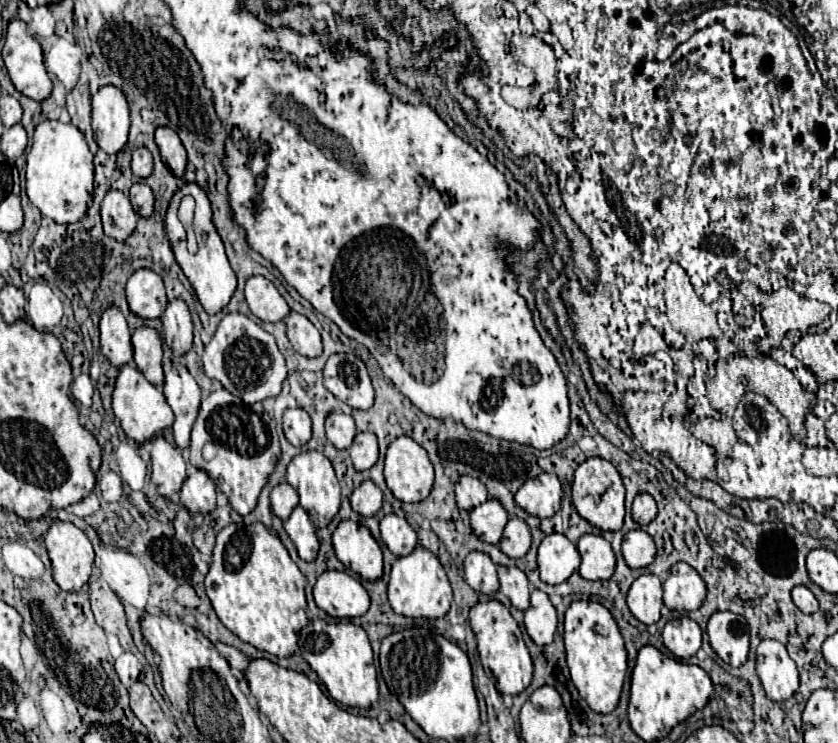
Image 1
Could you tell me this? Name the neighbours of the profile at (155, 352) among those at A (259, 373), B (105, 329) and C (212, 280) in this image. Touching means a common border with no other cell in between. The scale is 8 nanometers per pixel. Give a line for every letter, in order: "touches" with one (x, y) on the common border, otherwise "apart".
A: apart
B: touches (132, 346)
C: apart

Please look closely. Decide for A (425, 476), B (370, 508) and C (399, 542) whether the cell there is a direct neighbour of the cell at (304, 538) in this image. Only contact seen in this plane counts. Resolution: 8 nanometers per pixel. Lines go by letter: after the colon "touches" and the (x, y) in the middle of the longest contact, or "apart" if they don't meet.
A: apart
B: apart
C: apart

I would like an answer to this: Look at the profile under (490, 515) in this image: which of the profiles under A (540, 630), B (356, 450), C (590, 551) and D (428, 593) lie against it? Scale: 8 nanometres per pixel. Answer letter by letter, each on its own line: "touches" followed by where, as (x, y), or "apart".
A: apart
B: apart
C: apart
D: apart

